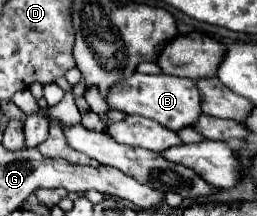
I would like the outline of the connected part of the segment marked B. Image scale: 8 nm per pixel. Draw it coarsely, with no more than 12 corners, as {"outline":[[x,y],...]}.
{"outline":[[148,76],[112,86],[106,102],[174,132],[194,126],[202,96],[190,78]]}

